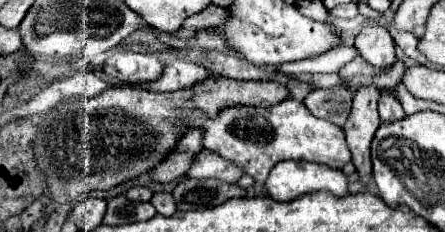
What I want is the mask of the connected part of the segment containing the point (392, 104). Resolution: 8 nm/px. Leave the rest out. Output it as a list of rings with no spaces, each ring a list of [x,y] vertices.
[[[384,91],[384,93],[380,95],[378,111],[380,111],[380,119],[382,119],[384,123],[392,123],[392,121],[398,121],[398,119],[404,119],[404,117],[406,117],[400,101],[398,101],[392,93],[388,93],[388,91]]]

